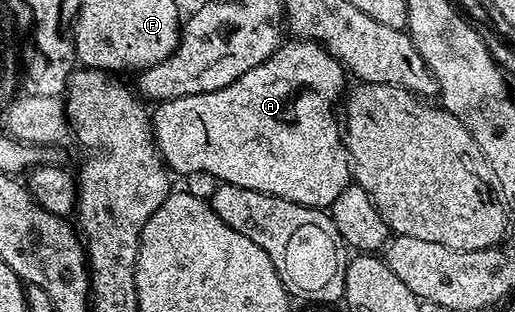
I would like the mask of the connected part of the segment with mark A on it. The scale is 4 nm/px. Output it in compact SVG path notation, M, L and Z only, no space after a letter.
M292 38L289 41L289 44L288 41L281 43L276 52L270 54L270 58L266 58L266 62L262 62L254 70L246 70L246 74L242 74L242 78L238 78L238 82L230 82L230 86L222 86L222 90L210 90L210 94L190 94L186 98L166 100L159 105L158 151L160 159L168 165L169 169L177 177L183 178L195 172L205 172L210 174L213 181L216 182L242 186L246 190L258 190L267 196L286 198L286 202L294 202L302 206L323 208L325 210L331 209L334 198L338 198L338 194L342 194L342 190L346 190L346 186L353 183L352 163L348 161L348 152L344 149L342 124L338 119L338 105L346 92L346 83L344 84L346 70L315 40Z

